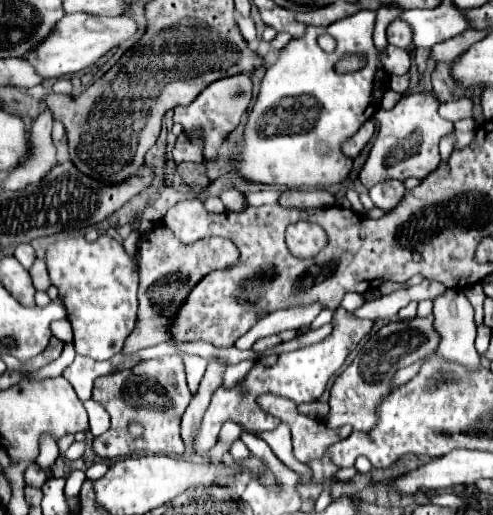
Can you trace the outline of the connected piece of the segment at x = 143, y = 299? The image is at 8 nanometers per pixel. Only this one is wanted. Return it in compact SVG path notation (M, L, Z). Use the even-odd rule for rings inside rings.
M155 227L141 235L139 255L139 323L133 329L133 335L125 341L125 347L121 349L123 355L133 355L139 349L169 341L167 325L171 325L171 319L185 301L187 291L193 289L207 273L237 263L239 249L229 239L221 237L207 237L185 245L167 227Z

